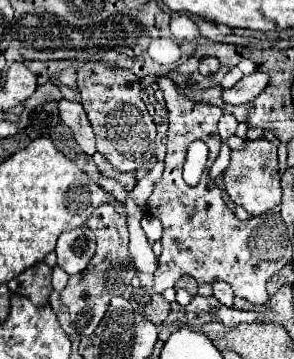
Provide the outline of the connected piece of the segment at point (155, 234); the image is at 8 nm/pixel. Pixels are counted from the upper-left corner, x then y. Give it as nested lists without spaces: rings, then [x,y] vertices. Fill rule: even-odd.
[[[146,215],[142,219],[142,229],[144,229],[144,233],[146,233],[146,237],[148,237],[150,243],[156,243],[162,237],[162,225],[160,225],[160,221],[156,217]]]

